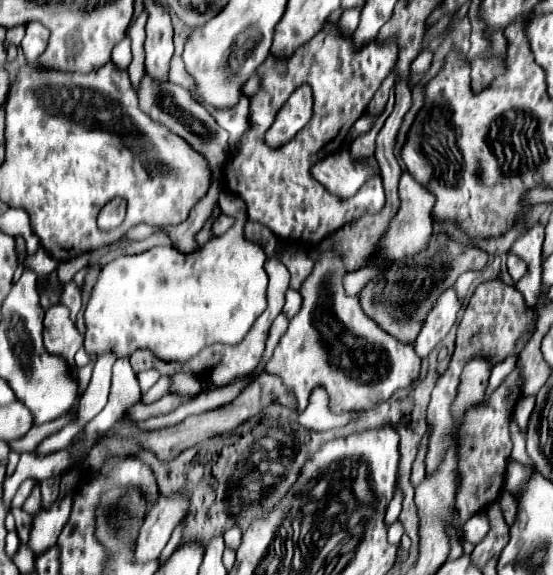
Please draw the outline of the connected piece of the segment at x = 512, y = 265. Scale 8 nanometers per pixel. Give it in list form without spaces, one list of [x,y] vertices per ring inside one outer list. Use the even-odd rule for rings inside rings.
[[[507,255],[507,271],[513,277],[513,281],[519,281],[527,273],[527,263],[515,255]]]

